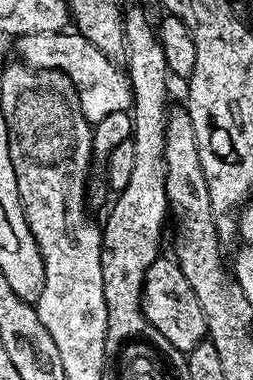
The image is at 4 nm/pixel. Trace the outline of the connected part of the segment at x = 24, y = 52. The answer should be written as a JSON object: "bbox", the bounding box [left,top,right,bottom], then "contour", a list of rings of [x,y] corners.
{"bbox":[17,31,133,124],"contour":[[[66,31],[23,35],[17,43],[17,58],[27,67],[33,67],[35,71],[59,71],[70,78],[70,84],[78,94],[82,115],[90,124],[104,121],[108,113],[131,110],[133,93],[127,72],[121,66],[118,68],[119,64],[115,60],[100,53],[100,49],[96,49],[96,45],[82,35]]]}

